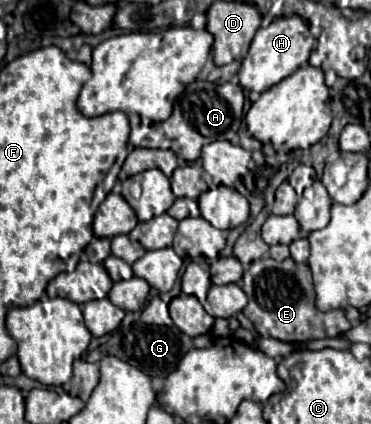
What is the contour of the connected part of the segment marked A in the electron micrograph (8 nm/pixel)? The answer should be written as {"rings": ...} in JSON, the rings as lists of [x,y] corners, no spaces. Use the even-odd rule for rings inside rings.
{"rings":[[[196,79],[192,81],[184,93],[174,103],[174,113],[160,123],[142,125],[138,115],[130,115],[130,145],[132,147],[156,147],[156,149],[170,149],[184,161],[192,163],[200,157],[200,149],[216,139],[228,139],[232,141],[240,129],[242,123],[242,105],[244,95],[242,87],[236,83],[226,83],[222,87]]]}

